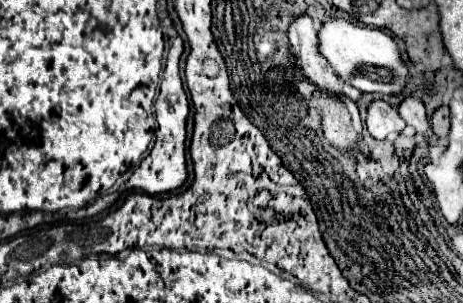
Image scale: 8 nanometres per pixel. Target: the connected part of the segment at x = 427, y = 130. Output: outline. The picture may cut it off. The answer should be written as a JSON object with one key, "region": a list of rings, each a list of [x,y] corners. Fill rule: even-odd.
{"region":[[[405,95],[403,101],[401,101],[399,107],[397,107],[397,113],[405,119],[407,125],[415,127],[421,135],[431,135],[431,137],[435,137],[433,131],[431,131],[431,125],[429,125],[429,117],[427,117],[427,113],[425,113],[425,105],[421,103],[419,97],[415,97],[415,95]]]}

